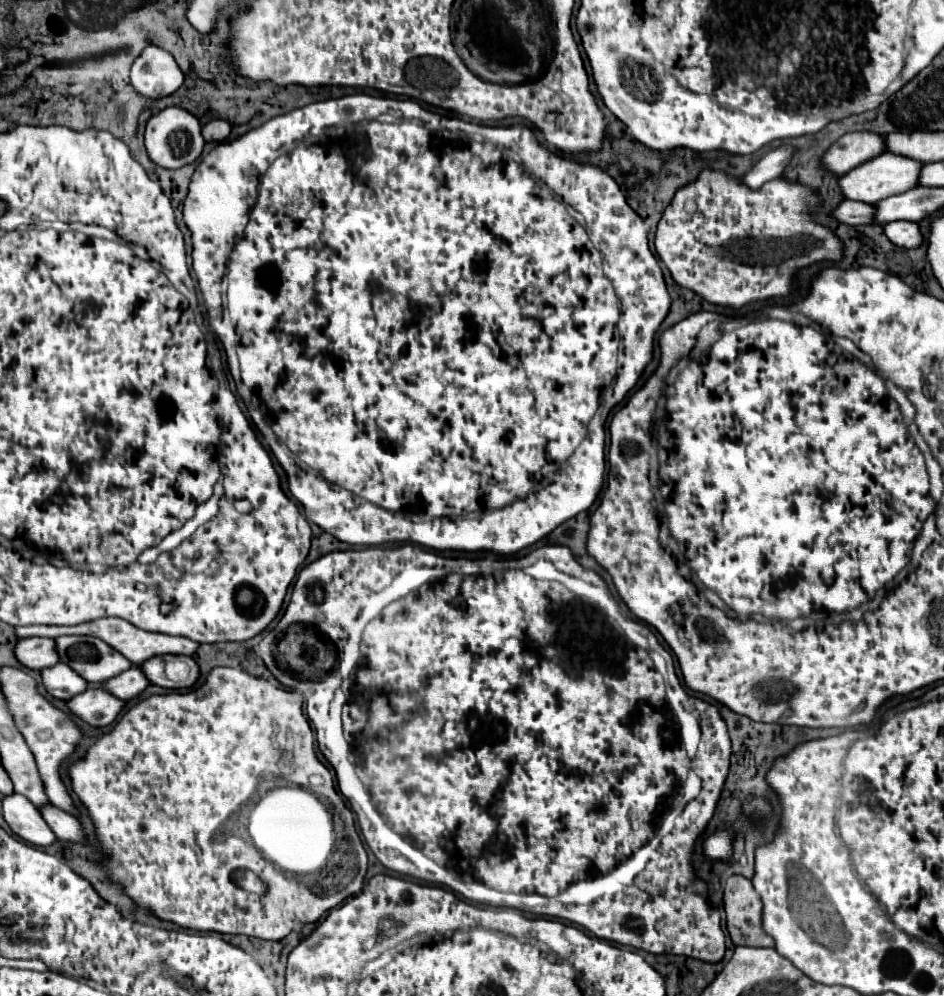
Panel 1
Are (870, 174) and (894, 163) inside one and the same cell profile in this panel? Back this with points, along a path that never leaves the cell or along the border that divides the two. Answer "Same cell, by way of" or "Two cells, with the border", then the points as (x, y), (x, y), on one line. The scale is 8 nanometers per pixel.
Same cell, by way of (881, 164)

